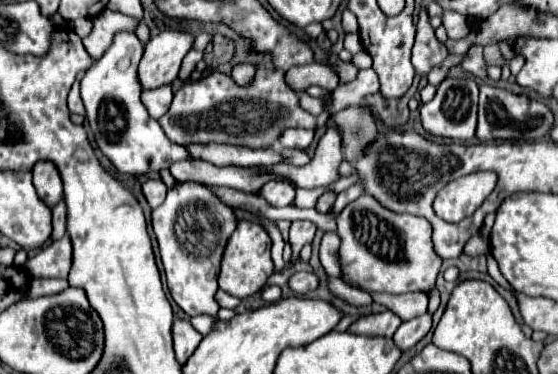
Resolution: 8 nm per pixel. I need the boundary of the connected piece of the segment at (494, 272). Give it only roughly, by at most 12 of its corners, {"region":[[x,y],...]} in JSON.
{"region":[[487,254],[489,275],[500,286],[515,294],[501,274],[496,260]]}

